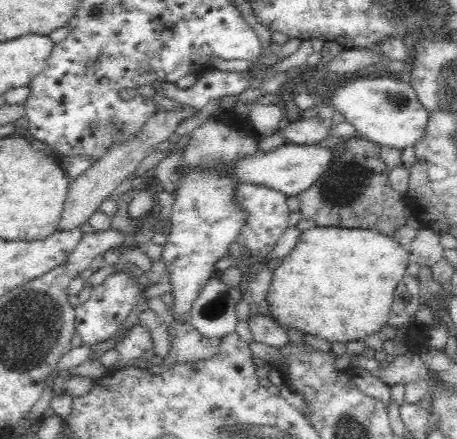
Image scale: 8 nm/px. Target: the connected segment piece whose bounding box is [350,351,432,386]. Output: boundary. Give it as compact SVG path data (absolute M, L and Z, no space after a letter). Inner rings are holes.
M406 351L401 356L393 358L384 370L377 366L375 360L367 360L364 354L360 353L350 358L351 368L362 368L370 370L373 376L380 378L384 383L391 385L419 383L431 377L430 368L424 363L419 354L411 354Z

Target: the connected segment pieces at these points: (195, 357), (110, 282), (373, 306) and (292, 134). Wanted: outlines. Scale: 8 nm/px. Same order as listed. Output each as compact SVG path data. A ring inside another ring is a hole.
M169 321L170 351L160 359L159 369L169 369L176 364L209 360L220 352L221 339L202 336L191 324Z
M124 272L111 274L103 283L96 285L90 299L74 307L75 333L82 339L82 345L92 346L113 338L132 309L141 302L143 289L130 273Z
M312 225L309 229L301 232L294 248L282 258L282 262L273 272L269 291L267 292L267 301L268 304L270 304L270 312L274 317L274 321L276 321L280 327L292 327L302 334L306 333L319 336L329 343L340 342L346 344L351 341L364 339L365 336L374 333L378 334L388 323L389 315L391 314L390 310L393 304L393 294L395 293L396 287L399 285L399 282L404 278L409 261L408 249L403 247L399 242L396 242L391 235L379 233L372 229L340 228L337 226L316 227Z
M316 117L303 121L286 120L282 126L283 142L288 144L316 145L332 130L331 119L318 121Z

